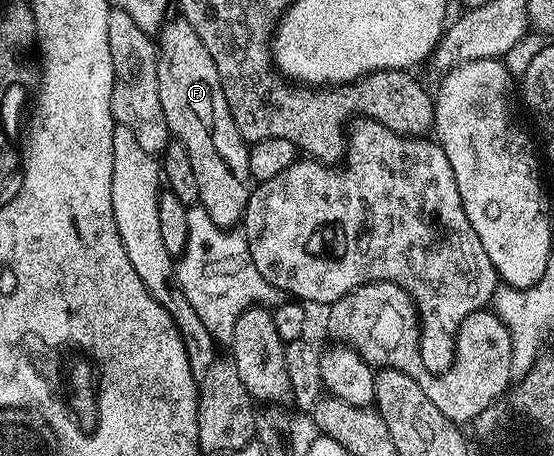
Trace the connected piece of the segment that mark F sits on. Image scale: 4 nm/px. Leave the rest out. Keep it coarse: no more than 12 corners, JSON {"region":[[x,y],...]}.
{"region":[[162,32],[157,89],[198,206],[236,226],[253,190],[249,147],[209,49]]}

